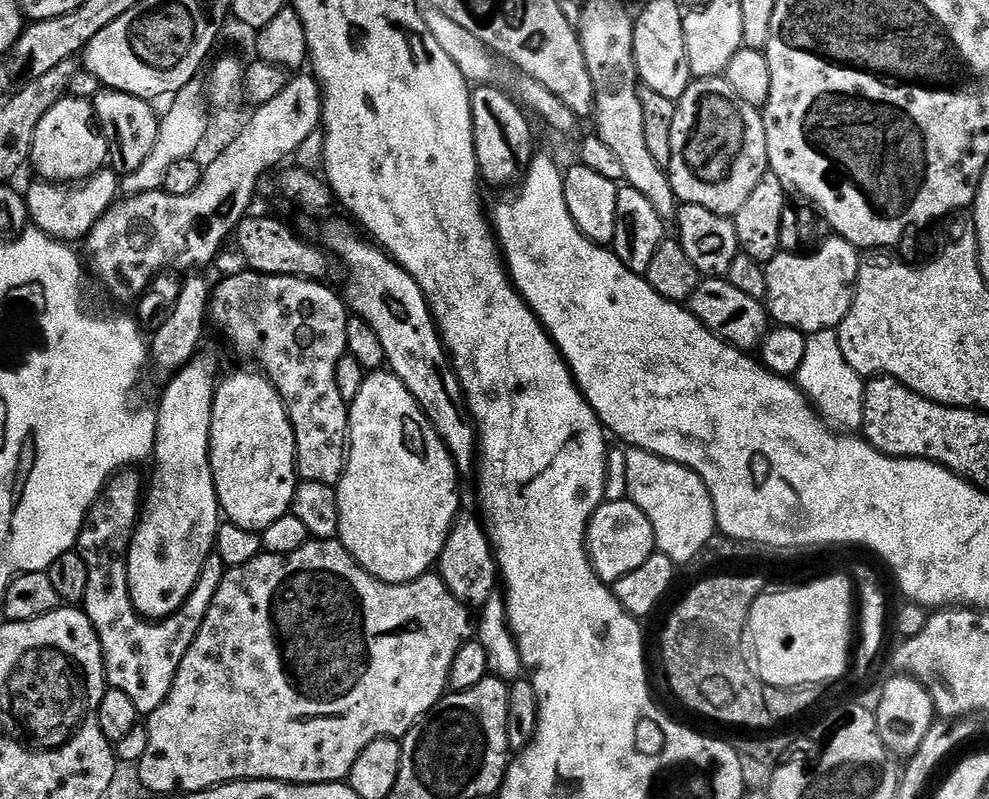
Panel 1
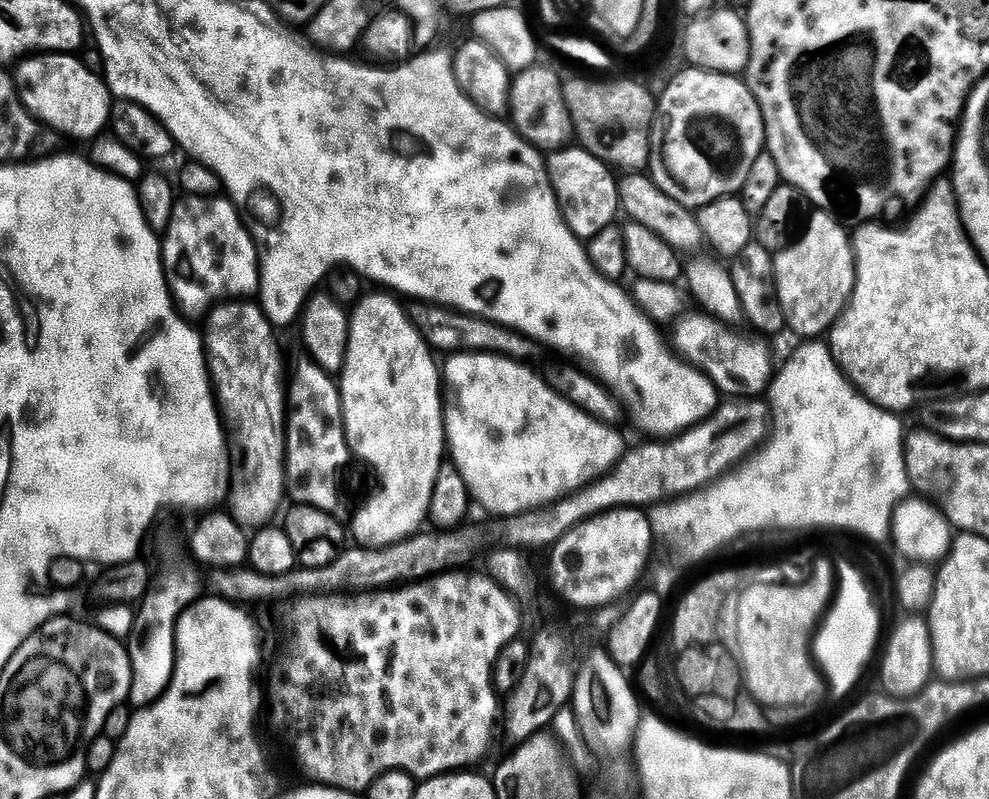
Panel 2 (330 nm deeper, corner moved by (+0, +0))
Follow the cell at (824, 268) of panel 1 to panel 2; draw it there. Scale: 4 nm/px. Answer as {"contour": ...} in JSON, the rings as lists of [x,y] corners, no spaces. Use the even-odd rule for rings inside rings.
{"contour":[[[827,210],[813,211],[808,220],[808,229],[800,241],[789,243],[787,248],[775,253],[776,285],[780,294],[780,301],[786,313],[787,323],[800,338],[820,338],[829,331],[836,319],[844,313],[848,299],[856,285],[856,255],[852,252],[852,237],[849,229],[844,229],[839,219]]]}

